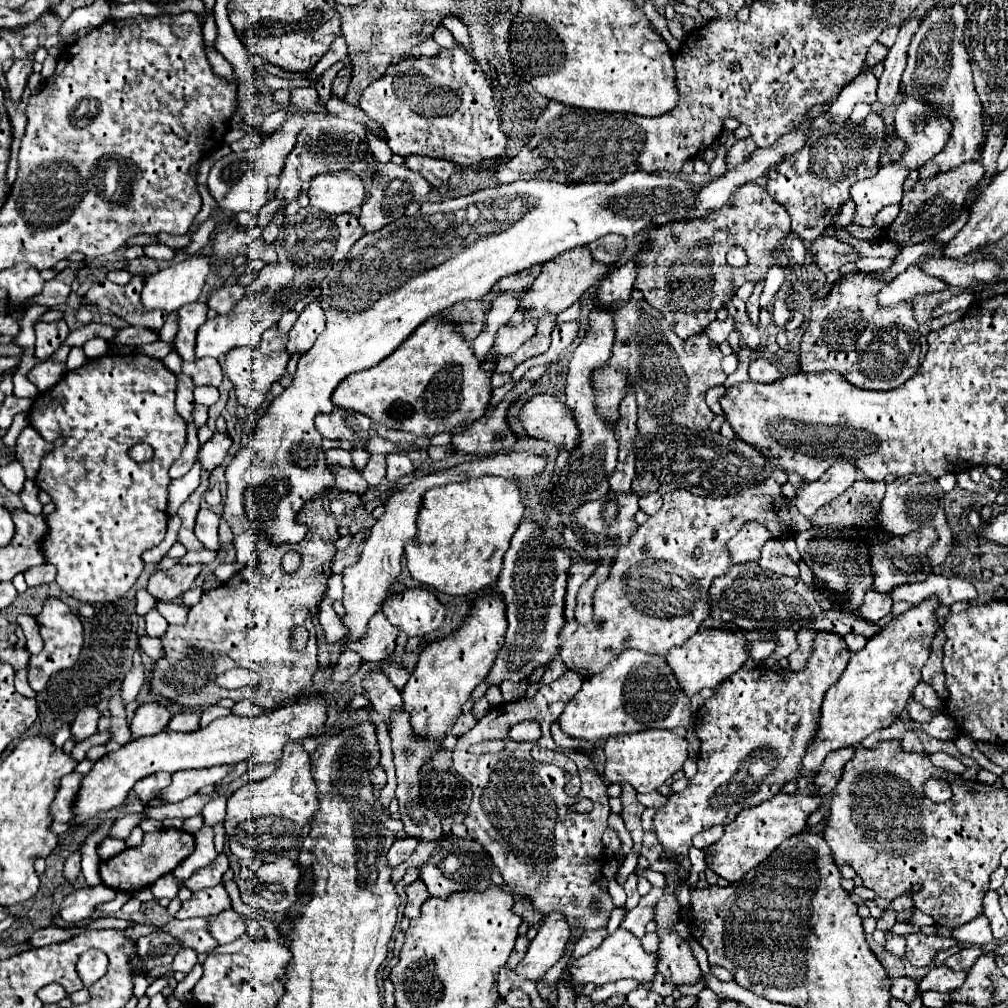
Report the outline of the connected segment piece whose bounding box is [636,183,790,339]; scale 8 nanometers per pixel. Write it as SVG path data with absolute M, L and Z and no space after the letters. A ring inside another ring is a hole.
M744 183L718 211L708 217L674 221L664 227L652 227L646 235L644 247L638 251L638 277L636 287L642 295L662 311L664 319L678 337L692 337L706 329L716 319L716 309L724 307L736 289L748 281L766 277L768 267L774 263L788 265L786 255L772 257L770 249L788 235L790 217L786 207L772 201L770 195L756 183ZM740 245L748 255L748 265L734 269L726 263L726 251Z

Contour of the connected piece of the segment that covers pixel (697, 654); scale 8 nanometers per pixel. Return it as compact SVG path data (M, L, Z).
M700 629L692 639L688 639L688 643L684 643L684 647L672 647L672 651L668 651L666 655L666 663L676 675L686 697L692 697L704 687L716 689L724 679L728 679L734 671L738 671L744 665L744 661L748 659L746 645L744 645L746 639L758 641L768 637L770 631L760 631L760 635L756 635L756 631L732 633L726 629Z

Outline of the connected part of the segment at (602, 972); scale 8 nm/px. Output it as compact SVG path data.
M618 929L614 935L608 935L598 949L594 949L588 955L584 955L582 959L578 959L570 967L570 973L572 973L574 985L578 985L578 983L604 985L604 983L618 981L618 979L634 979L638 983L644 983L644 981L652 981L654 979L654 975L658 971L656 969L658 959L660 959L658 953L648 953L642 947L642 941L638 937L634 937L630 931Z

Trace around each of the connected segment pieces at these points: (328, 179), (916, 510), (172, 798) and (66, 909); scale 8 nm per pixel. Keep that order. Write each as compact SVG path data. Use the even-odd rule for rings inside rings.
M350 171L320 173L312 177L308 199L310 205L322 213L354 211L362 205L366 193L360 177Z
M902 475L886 487L886 495L880 507L880 527L892 531L892 535L906 535L920 527L934 527L940 539L952 539L944 517L944 491L930 475Z
M216 765L216 767L208 767L208 769L176 771L176 773L172 773L172 783L158 797L168 803L182 801L182 799L198 793L206 785L216 785L232 769L234 769L234 765Z
M104 885L74 891L64 897L64 901L60 905L60 919L70 927L82 925L84 921L90 919L90 915L94 913L98 903L112 901L114 897L116 897L116 891L112 891L110 887L104 887Z

